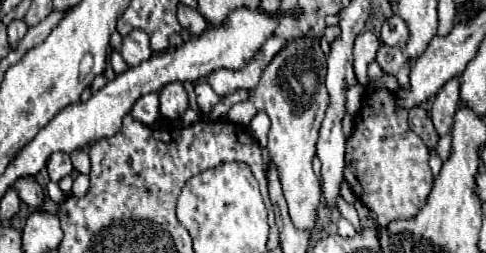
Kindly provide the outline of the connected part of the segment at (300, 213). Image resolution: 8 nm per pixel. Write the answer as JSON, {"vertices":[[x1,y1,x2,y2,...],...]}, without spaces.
{"vertices":[[299,35,295,39,289,39,287,45,273,57,273,61,263,71,259,85,253,89,251,99,229,109,229,117,237,125,249,123,259,109,269,115,269,155,277,167,283,195,289,205,289,217,301,231,311,231,315,227,317,207,321,203,321,185,311,167,317,143,317,135,311,135,311,125,319,101,329,101,329,95,325,91,325,75,327,59,321,51,319,35]]}

